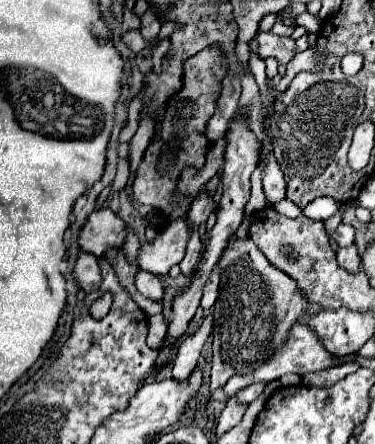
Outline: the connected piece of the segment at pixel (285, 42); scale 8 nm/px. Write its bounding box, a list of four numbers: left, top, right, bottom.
[257,32,294,64]

